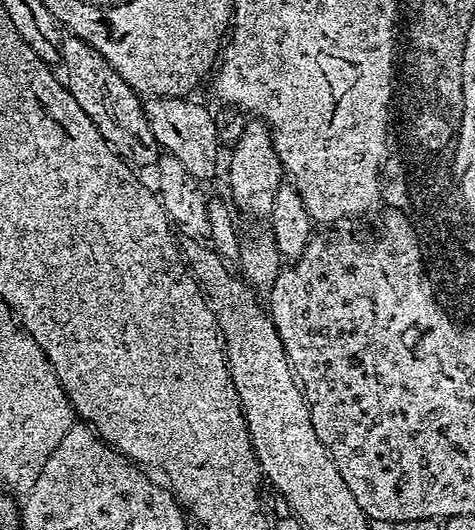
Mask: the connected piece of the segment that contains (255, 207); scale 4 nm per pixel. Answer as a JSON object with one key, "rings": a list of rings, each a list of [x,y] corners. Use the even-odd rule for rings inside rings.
{"rings":[[[259,117],[248,119],[251,120],[244,125],[235,141],[229,159],[227,181],[234,208],[249,217],[263,219],[271,211],[275,193],[283,179],[283,168],[278,154],[274,151],[273,135],[265,121]]]}

